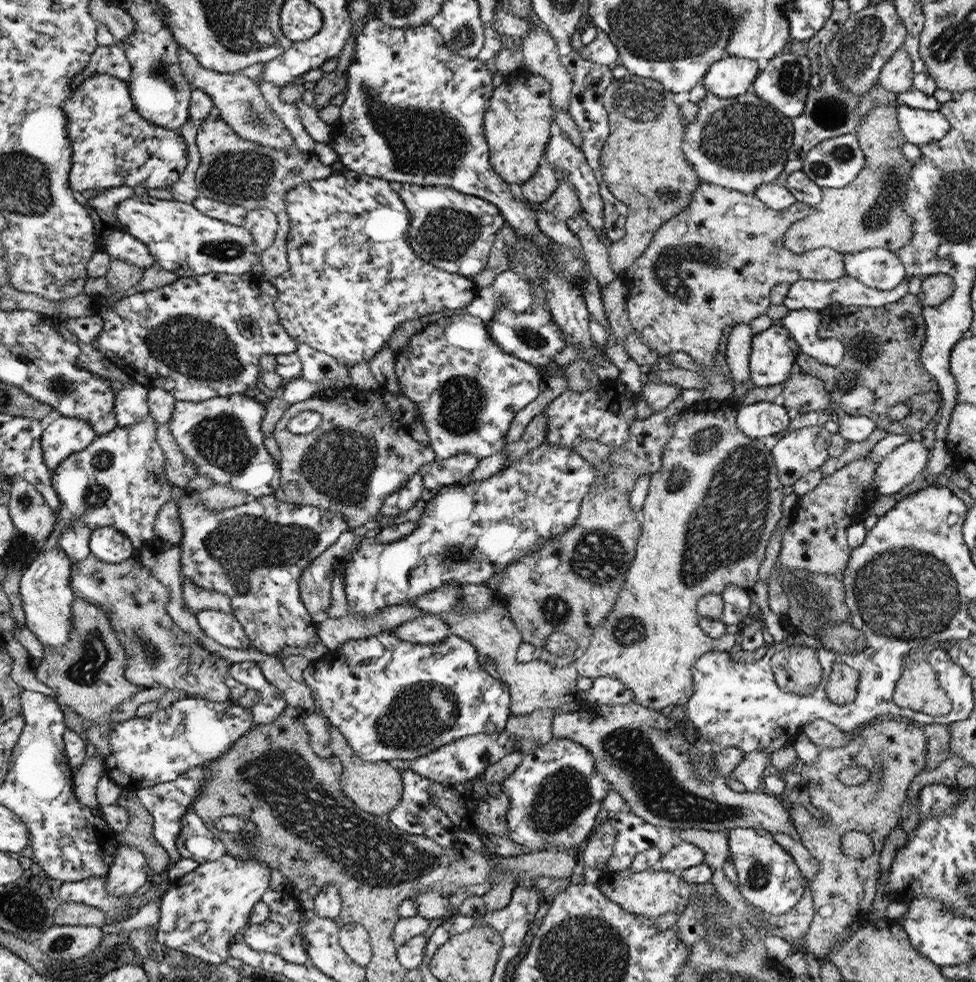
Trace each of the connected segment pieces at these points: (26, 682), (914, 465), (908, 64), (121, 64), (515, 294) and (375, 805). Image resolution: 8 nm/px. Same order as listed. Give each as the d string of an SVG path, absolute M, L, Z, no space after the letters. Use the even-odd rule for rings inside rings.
M14 630L2 631L6 648L8 648L10 656L14 658L12 678L14 678L14 680L16 680L16 682L26 690L40 692L47 696L54 696L55 698L56 692L37 679L35 671L33 670L31 655L29 651L24 648L21 642L14 637L13 631Z
M919 438L897 446L879 461L875 474L875 490L881 494L896 494L915 482L928 464L928 452Z
M901 47L895 50L894 56L883 66L879 83L898 95L908 91L908 87L913 84L914 75L912 59L906 49Z
M116 42L109 47L100 46L94 53L89 67L78 76L76 83L84 84L95 74L110 74L125 81L129 80L132 74L131 61L122 44Z
M508 269L498 274L492 284L481 287L464 312L488 322L500 307L524 312L532 304L534 295L531 284L516 269Z
M329 725L329 735L331 736L329 745L332 749L332 755L343 762L343 778L340 779L343 793L352 799L352 802L360 810L376 816L388 816L402 800L402 774L388 761L368 762L367 759L360 757L347 742L347 737L339 730L339 727Z

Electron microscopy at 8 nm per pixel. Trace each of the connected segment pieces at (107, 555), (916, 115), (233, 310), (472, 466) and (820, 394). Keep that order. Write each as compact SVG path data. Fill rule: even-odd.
M111 526L93 532L91 549L98 558L112 564L124 562L137 554L131 540L123 532Z
M903 103L899 105L898 119L907 142L918 147L944 138L951 127L939 109L920 110Z
M252 271L244 274L222 274L220 272L210 272L206 274L179 277L172 284L161 286L160 288L137 292L126 296L118 297L118 301L109 301L102 307L99 313L105 318L103 334L100 334L100 348L98 349L106 355L108 360L124 371L134 382L150 388L163 388L168 390L176 401L203 402L212 398L231 396L232 394L244 394L248 388L255 388L260 380L260 358L262 354L290 354L296 352L299 343L284 329L279 321L278 311L275 309L275 301L278 300L278 288L268 280L263 274Z
M458 453L454 457L437 458L425 465L419 474L428 490L458 484L468 477L478 466L479 458L475 454Z
M797 368L781 386L783 406L795 408L798 413L820 412L832 405L824 383L814 376L800 373Z

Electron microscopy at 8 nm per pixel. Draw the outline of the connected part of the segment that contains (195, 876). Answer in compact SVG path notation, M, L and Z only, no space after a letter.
M229 854L214 862L199 864L192 872L175 879L163 894L160 905L160 922L156 939L168 948L188 953L198 960L220 965L231 960L231 938L239 928L246 926L254 914L252 908L267 893L271 883L272 868L256 860L240 860Z

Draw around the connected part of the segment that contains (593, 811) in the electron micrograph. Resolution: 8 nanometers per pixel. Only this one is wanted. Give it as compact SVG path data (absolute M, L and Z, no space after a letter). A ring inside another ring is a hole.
M556 737L540 745L534 753L525 754L514 774L500 784L511 799L510 809L506 815L507 836L514 843L529 848L530 852L538 852L540 848L542 851L547 849L574 851L576 844L580 844L596 826L596 816L602 810L602 800L606 798L611 785L603 775L598 773L595 757L583 743L578 743L574 739Z

